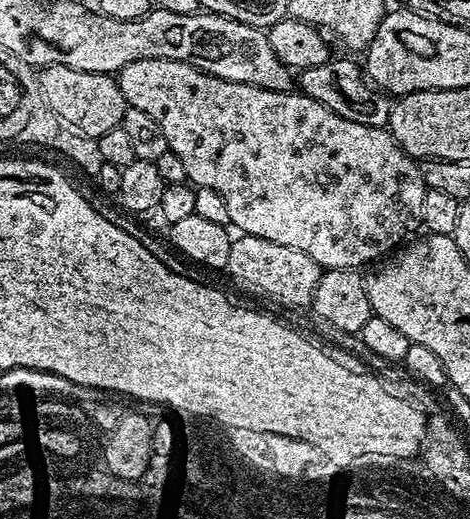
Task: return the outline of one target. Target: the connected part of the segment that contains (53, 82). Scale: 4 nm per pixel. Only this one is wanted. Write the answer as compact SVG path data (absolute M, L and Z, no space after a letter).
M48 64L46 68L38 69L37 76L39 94L43 96L47 111L52 113L59 124L72 132L97 138L122 125L123 112L129 105L121 94L119 81L114 75Z

